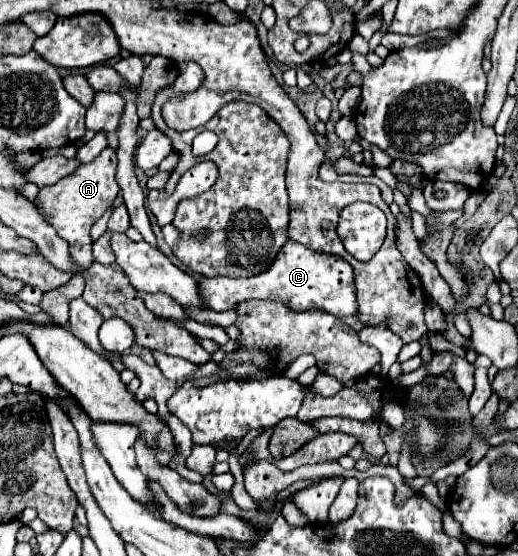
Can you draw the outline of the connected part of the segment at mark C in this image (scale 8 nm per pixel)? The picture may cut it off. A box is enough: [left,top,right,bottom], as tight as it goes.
[198,242,356,318]

